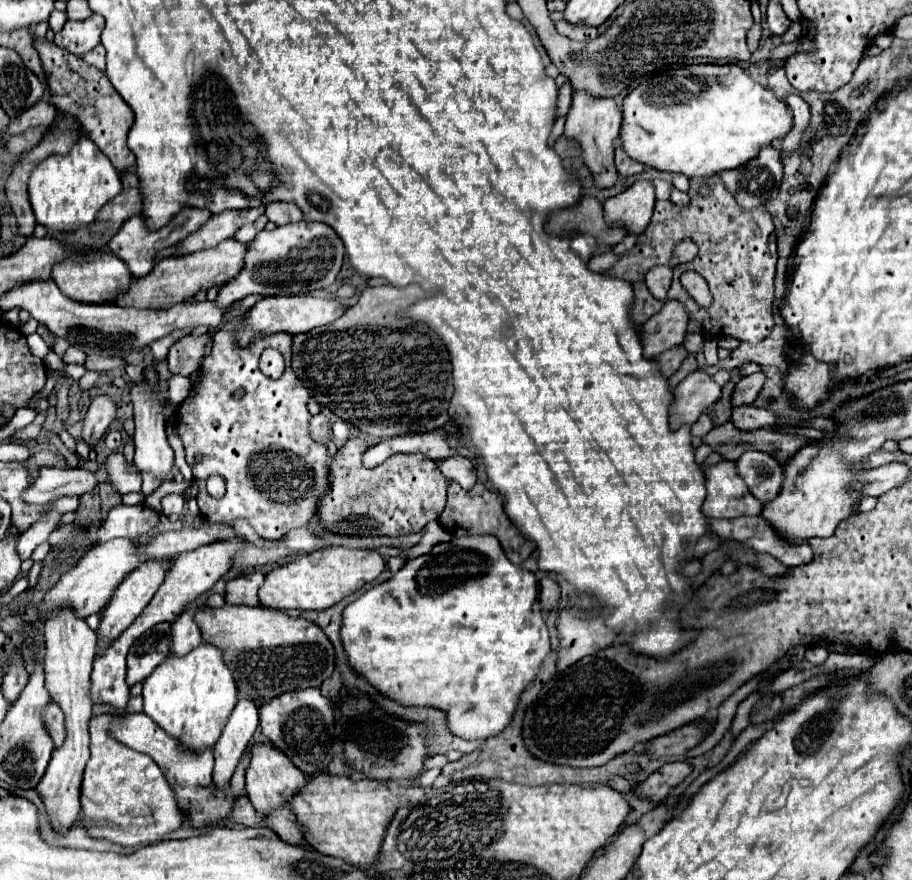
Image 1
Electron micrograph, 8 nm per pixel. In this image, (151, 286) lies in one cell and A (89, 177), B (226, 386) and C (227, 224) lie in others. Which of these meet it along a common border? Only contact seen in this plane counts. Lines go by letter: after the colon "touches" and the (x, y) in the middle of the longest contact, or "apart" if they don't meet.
A: apart
B: apart
C: touches (204, 249)

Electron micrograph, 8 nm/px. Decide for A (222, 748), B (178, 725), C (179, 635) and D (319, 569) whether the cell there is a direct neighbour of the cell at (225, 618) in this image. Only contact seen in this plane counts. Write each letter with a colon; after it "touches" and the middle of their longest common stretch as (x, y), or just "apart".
A: touches (250, 698)
B: touches (226, 663)
C: touches (199, 625)
D: touches (273, 608)

